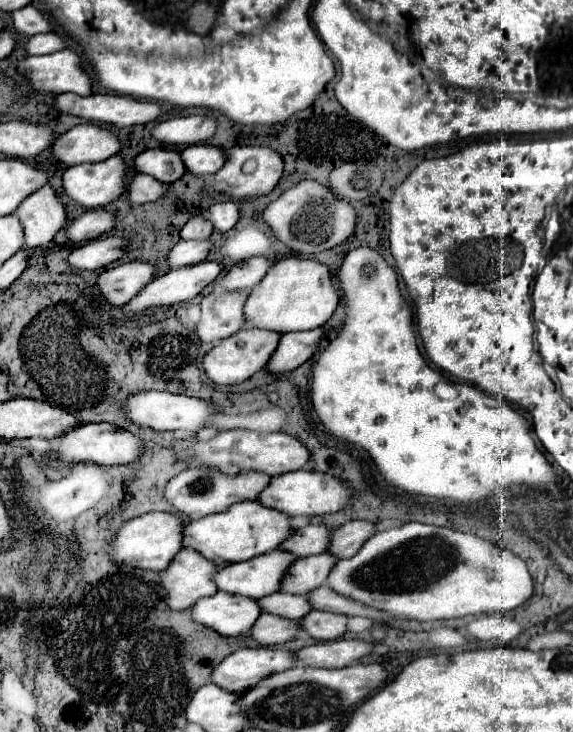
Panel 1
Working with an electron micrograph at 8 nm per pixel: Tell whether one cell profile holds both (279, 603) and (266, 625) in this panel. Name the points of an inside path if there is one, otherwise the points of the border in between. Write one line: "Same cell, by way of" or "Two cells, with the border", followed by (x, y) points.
Two cells, with the border (263, 613), (276, 614), (285, 618), (292, 618), (300, 621)

